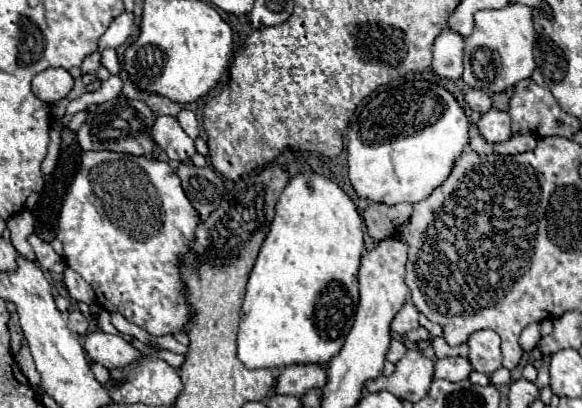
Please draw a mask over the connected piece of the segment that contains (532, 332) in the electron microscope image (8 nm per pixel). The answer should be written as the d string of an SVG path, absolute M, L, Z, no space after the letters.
M533 322L533 324L529 324L529 326L521 332L519 342L521 342L523 350L529 352L529 350L533 350L533 348L537 346L537 342L539 342L539 338L541 338L539 330L541 330L541 324L539 324L539 322Z

